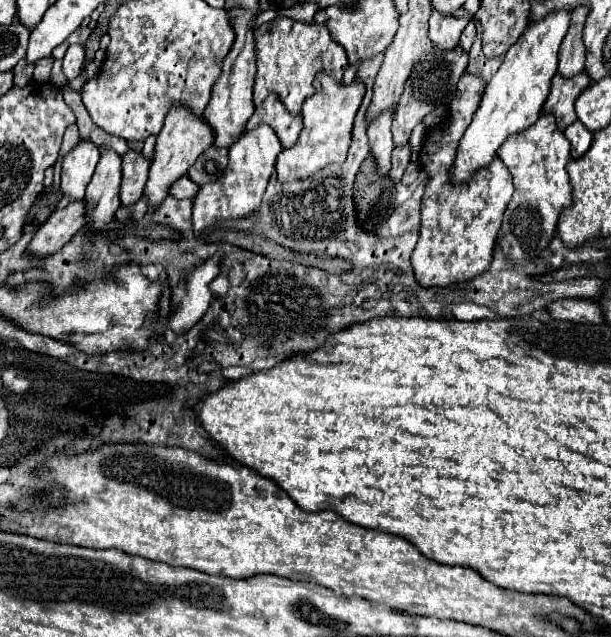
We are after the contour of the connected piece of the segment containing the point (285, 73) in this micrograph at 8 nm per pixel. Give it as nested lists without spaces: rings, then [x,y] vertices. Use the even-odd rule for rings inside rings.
[[[276,17],[270,23],[260,25],[254,31],[256,37],[256,77],[254,77],[254,105],[260,105],[270,91],[274,91],[292,115],[298,115],[306,97],[312,95],[312,81],[318,71],[326,69],[334,79],[342,79],[342,73],[348,65],[346,53],[336,41],[332,41],[328,29],[316,21],[304,23],[290,17]]]

